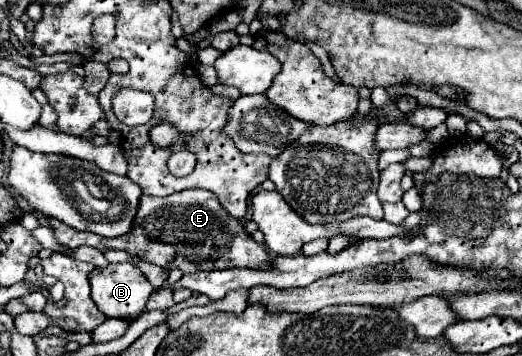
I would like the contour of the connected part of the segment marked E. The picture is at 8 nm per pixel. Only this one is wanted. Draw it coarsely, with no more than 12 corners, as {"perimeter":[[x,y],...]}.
{"perimeter":[[207,190],[141,196],[131,232],[47,218],[57,242],[125,250],[183,274],[269,270]]}

